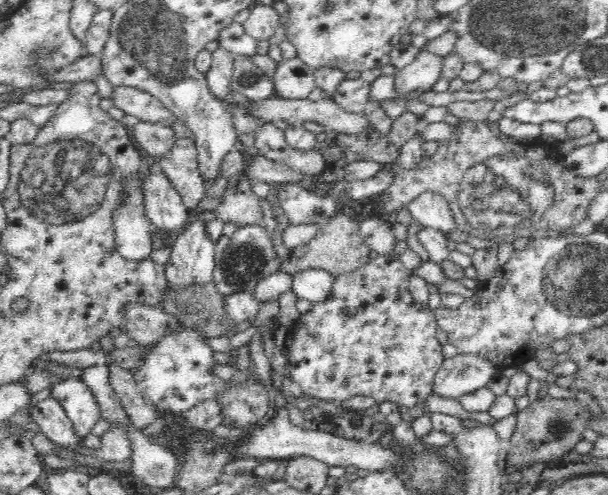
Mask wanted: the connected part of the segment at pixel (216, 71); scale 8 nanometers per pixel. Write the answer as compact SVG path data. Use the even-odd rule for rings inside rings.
M219 43L218 48L212 53L211 67L206 72L208 86L210 91L222 101L232 103L228 100L228 96L232 94L229 90L228 83L230 82L233 73L234 53Z

